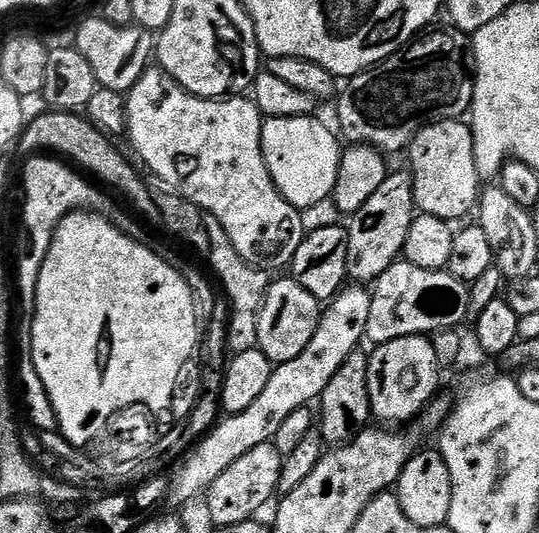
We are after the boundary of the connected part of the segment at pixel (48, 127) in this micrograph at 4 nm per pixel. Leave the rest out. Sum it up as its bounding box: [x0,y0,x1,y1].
[20,112,162,223]

